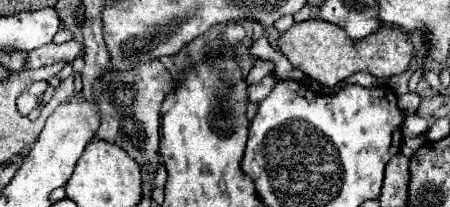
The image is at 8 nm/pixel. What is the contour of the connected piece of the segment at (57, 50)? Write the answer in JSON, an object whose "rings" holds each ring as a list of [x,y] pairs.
{"rings":[[[69,40],[63,44],[47,44],[43,48],[37,48],[29,52],[29,68],[41,68],[55,62],[73,62],[77,56],[85,54],[85,48],[77,40]]]}

